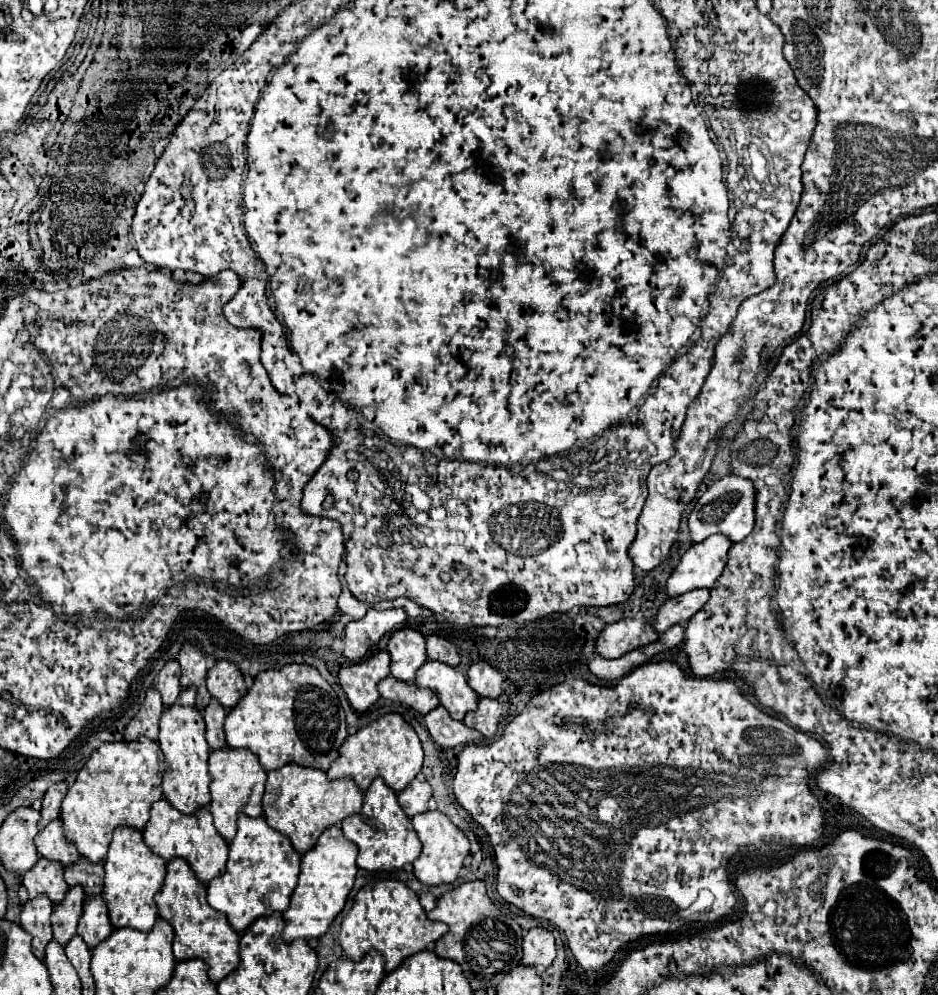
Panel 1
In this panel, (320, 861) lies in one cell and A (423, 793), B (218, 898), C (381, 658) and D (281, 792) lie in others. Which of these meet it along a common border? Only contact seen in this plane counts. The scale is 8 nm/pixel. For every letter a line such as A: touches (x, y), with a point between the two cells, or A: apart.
A: apart
B: touches (295, 885)
C: apart
D: touches (318, 836)

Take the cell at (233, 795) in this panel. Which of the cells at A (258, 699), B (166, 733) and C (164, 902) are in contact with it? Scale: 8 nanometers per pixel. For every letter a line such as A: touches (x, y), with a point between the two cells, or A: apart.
A: touches (251, 752)
B: touches (210, 778)
C: apart

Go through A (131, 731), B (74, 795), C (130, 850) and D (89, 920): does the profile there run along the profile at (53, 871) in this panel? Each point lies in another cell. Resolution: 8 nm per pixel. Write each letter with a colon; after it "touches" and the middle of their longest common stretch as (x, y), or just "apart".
A: apart
B: apart
C: apart
D: apart

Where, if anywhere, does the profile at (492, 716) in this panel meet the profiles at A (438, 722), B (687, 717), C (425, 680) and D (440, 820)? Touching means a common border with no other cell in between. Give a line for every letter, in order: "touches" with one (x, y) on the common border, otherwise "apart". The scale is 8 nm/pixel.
A: touches (475, 730)
B: touches (496, 738)
C: touches (472, 710)
D: apart

